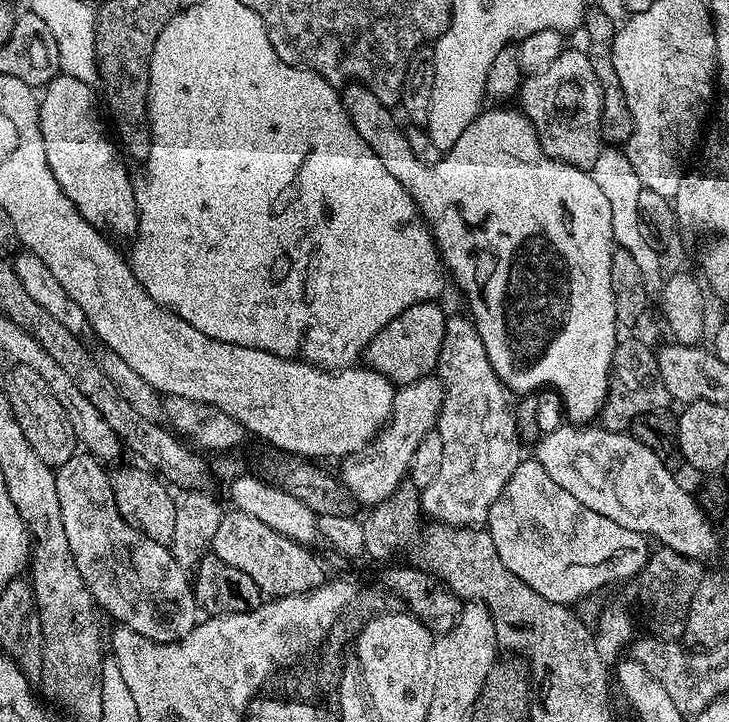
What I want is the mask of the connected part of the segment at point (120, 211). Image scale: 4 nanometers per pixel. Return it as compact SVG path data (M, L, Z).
M61 74L44 85L39 101L46 162L50 162L58 186L62 186L66 198L70 198L86 222L95 224L113 237L132 238L140 225L138 197L134 194L130 169L121 149L110 132L108 137L104 129L105 117L102 112L100 117L96 100L98 104L93 87L77 78Z

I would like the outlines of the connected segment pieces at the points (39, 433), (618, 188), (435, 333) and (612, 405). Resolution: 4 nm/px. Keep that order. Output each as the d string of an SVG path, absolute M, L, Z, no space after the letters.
M21 364L11 370L13 372L9 374L8 381L2 384L2 390L8 395L14 418L18 426L22 426L22 434L26 434L26 442L30 442L30 450L34 450L34 454L38 454L38 458L42 458L42 462L49 464L53 470L61 468L78 451L74 426L70 426L66 410L62 410L50 386L42 382L42 374L34 374L34 370Z
M604 146L601 147L598 154L598 162L590 169L594 182L598 182L602 194L609 200L611 212L611 230L614 232L614 242L619 248L624 248L633 255L634 262L641 269L642 282L645 283L645 289L650 298L659 297L664 288L666 279L665 272L662 272L662 256L654 250L652 246L647 245L646 239L642 238L642 232L638 225L638 203L641 194L641 180L634 172L633 166L625 151L621 149Z
M427 300L402 310L394 322L386 326L368 343L362 357L363 363L373 371L385 376L393 385L403 386L418 382L436 372L436 363L442 354L443 338L446 334L448 316L440 309L439 303Z
M636 338L621 339L612 355L611 366L607 398L598 417L601 427L612 432L627 431L634 418L642 414L665 411L671 407L672 399L661 374L658 373L654 348L651 349Z

